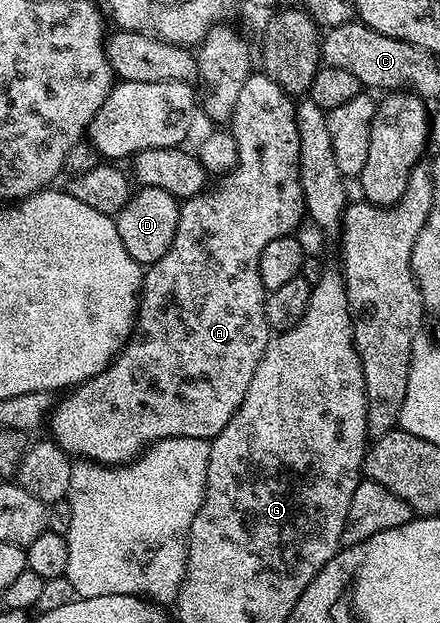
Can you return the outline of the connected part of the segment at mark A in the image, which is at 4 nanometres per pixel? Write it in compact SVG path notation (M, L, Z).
M262 71L249 73L246 83L242 83L242 91L238 91L238 103L234 103L234 111L230 118L230 132L236 144L236 165L229 173L223 174L216 186L205 188L203 193L187 198L180 206L178 229L174 231L174 243L170 243L170 251L158 259L158 263L147 266L144 274L144 286L140 288L140 307L136 311L136 323L132 327L132 335L120 352L103 369L97 377L83 381L67 394L64 402L51 410L46 421L51 440L56 442L72 459L95 461L98 465L127 465L135 461L153 441L170 439L171 437L193 437L208 441L217 437L230 423L234 411L246 399L246 387L250 387L250 379L254 379L254 371L258 371L258 359L266 351L270 340L270 326L266 319L266 311L262 304L262 286L260 283L260 256L266 251L266 243L279 237L295 234L300 220L305 220L306 210L302 183L300 182L300 144L298 143L298 123L296 122L297 102L274 79L270 79Z

